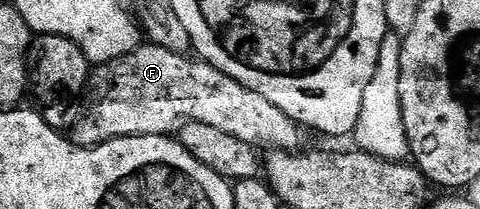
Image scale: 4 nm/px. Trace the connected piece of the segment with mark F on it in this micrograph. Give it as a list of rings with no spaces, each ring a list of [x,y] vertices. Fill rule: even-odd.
[[[141,44],[127,56],[100,63],[90,73],[87,113],[72,127],[71,141],[76,146],[101,146],[116,138],[138,138],[148,134],[168,135],[186,122],[198,122],[211,124],[211,128],[220,128],[222,132],[228,132],[255,148],[266,146],[266,151],[269,152],[297,152],[304,147],[301,145],[305,142],[306,131],[300,122],[287,116],[287,112],[275,108],[275,104],[271,104],[271,100],[266,100],[264,96],[259,96],[259,92],[251,92],[251,88],[247,88],[239,80],[227,76],[222,70],[216,70],[210,62],[192,62],[191,59],[189,54],[180,54],[162,46]]]

